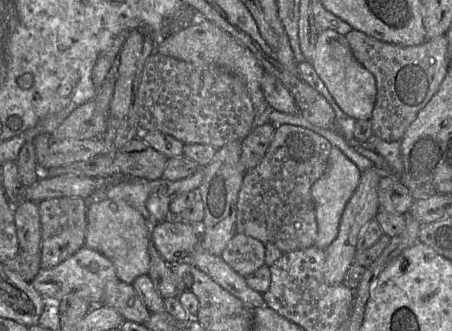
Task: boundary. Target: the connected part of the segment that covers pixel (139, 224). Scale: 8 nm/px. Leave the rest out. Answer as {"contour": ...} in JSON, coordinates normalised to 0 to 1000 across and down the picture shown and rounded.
{"contour":[[[272,604],[197,607],[188,740],[246,785],[259,837],[281,858],[330,822],[334,692],[316,650]]]}

